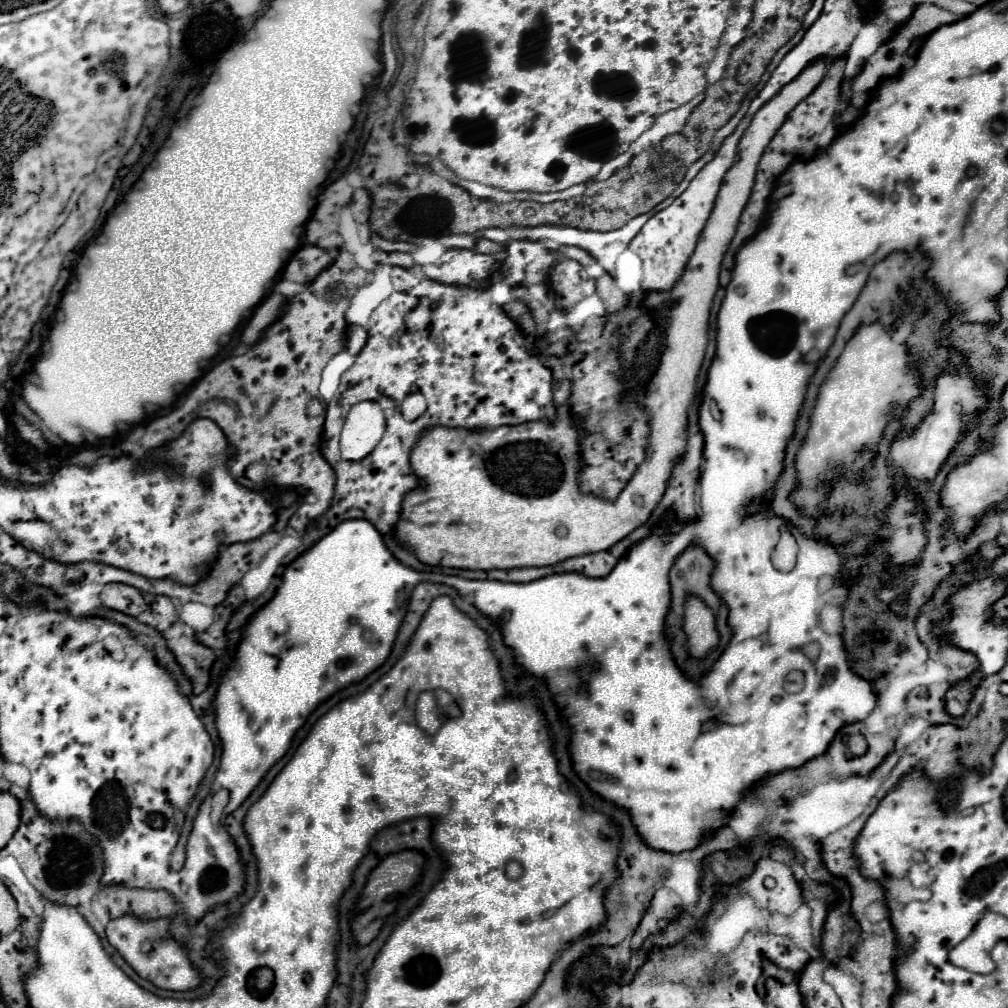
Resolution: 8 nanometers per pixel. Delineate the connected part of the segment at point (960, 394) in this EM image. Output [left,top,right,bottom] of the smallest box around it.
[890,355,984,481]

